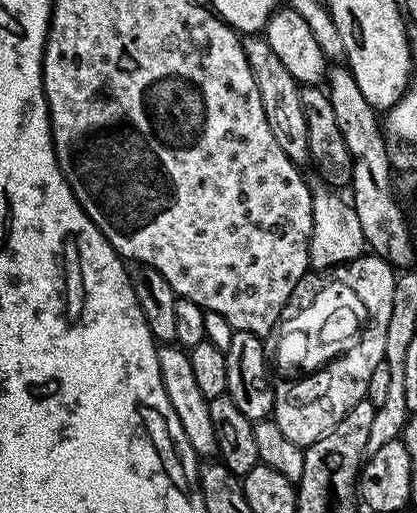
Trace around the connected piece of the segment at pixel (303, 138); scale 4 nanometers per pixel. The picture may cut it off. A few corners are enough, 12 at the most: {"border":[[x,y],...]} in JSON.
{"border":[[264,35],[242,39],[267,126],[283,154],[310,163],[302,85]]}

